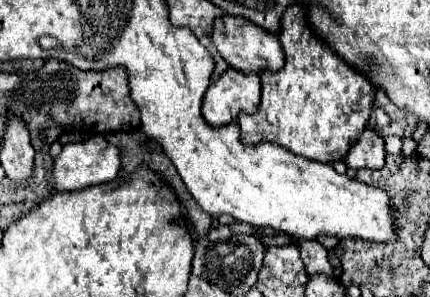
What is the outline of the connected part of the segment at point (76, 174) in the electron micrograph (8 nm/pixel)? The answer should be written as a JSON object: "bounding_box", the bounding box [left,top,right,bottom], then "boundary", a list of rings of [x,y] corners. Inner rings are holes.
{"bounding_box":[52,136,122,190],"boundary":[[[92,136],[80,144],[66,144],[54,160],[52,182],[56,190],[84,190],[86,186],[96,186],[114,180],[122,168],[122,148],[110,144],[104,136]]]}

